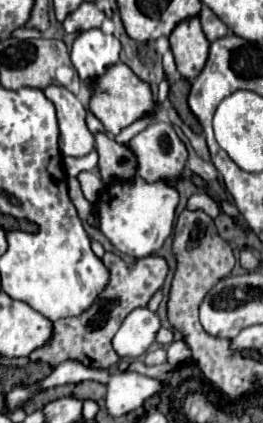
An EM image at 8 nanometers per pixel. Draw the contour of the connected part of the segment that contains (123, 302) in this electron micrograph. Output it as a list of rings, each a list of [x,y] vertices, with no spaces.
[[[110,251],[104,253],[102,261],[110,271],[108,289],[80,317],[66,317],[66,319],[54,321],[52,341],[46,343],[42,349],[36,349],[30,355],[30,361],[42,361],[42,363],[48,363],[50,367],[58,367],[60,363],[64,363],[68,359],[76,359],[86,367],[108,369],[120,359],[112,347],[112,337],[118,331],[124,317],[132,309],[148,305],[150,297],[160,289],[160,285],[164,283],[166,275],[168,275],[168,263],[162,257],[150,255],[150,257],[138,259],[132,265],[128,265],[122,257],[118,257],[116,253],[110,253]]]

